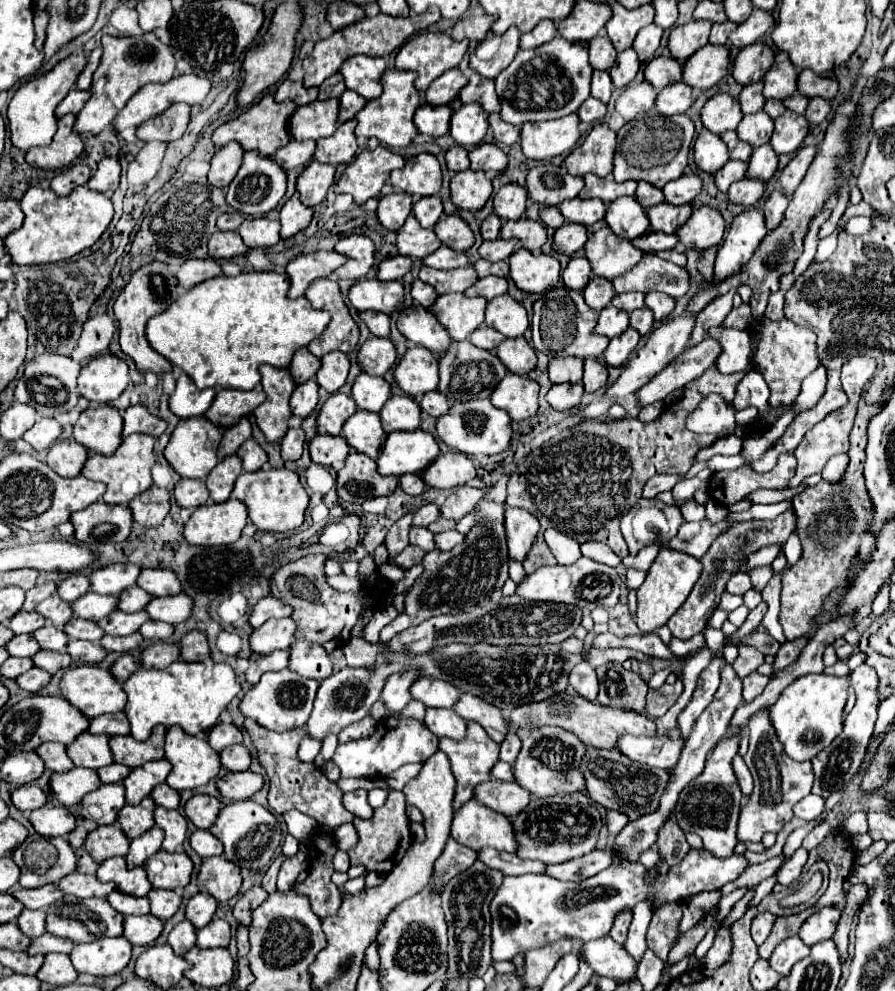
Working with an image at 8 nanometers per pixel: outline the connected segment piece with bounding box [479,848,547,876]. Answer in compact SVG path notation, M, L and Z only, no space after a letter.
M485 848L479 852L479 860L485 862L489 868L501 870L505 876L519 876L519 874L545 874L547 864L537 862L537 860L521 860L517 854L509 852L499 852L493 848Z

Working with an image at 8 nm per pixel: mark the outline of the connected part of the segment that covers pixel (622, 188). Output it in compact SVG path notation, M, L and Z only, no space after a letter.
M595 174L585 176L585 188L579 192L579 198L601 198L605 204L613 202L619 196L635 196L637 182L615 182L611 178L599 178Z

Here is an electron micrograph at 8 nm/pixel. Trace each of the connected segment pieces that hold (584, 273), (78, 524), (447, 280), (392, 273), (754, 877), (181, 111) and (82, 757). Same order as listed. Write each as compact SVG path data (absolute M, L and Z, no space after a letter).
M571 258L563 270L563 282L571 290L583 290L591 278L591 266L585 258Z
M95 502L81 512L71 514L75 526L75 538L83 544L105 544L123 542L131 534L133 514L127 506Z
M423 266L419 272L419 278L427 284L431 284L437 294L447 294L447 292L465 292L471 284L477 282L477 274L473 266L467 268L453 268L453 270L437 270Z
M391 256L391 258L385 258L381 264L379 264L379 274L377 276L387 276L389 280L395 278L395 280L401 280L413 266L413 260L409 256Z
M783 856L771 858L771 860L763 862L763 864L751 866L749 870L745 870L745 874L741 874L741 878L737 878L737 880L729 882L727 886L723 886L721 888L721 896L731 892L731 890L737 890L737 888L755 888L763 878L769 878L781 866L781 862L783 862Z
M185 102L173 104L163 114L143 122L143 126L137 128L137 136L145 142L149 142L149 140L159 140L159 142L179 140L189 126L189 118L191 118L191 106L187 106Z
M81 734L75 742L67 746L69 758L75 762L75 766L99 770L101 766L109 766L113 762L113 754L109 750L109 736L101 734Z

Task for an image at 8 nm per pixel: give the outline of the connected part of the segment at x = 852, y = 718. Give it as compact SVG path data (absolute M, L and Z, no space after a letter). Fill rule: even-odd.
M861 664L857 670L851 672L851 684L855 688L857 694L857 704L853 706L853 710L845 716L845 728L843 732L831 742L831 746L827 750L821 750L815 758L813 758L813 774L815 774L815 782L813 782L813 794L819 794L823 798L827 798L833 792L839 792L843 786L847 786L851 782L851 778L859 772L861 760L865 756L865 748L869 744L869 738L873 734L873 726L877 720L877 708L879 708L879 682L877 682L877 674L871 666ZM829 774L829 788L825 786L825 778Z

